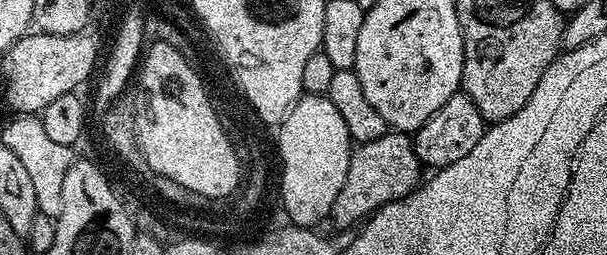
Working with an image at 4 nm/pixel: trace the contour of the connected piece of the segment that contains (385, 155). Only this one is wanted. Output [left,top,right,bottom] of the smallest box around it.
[330,130,421,230]

